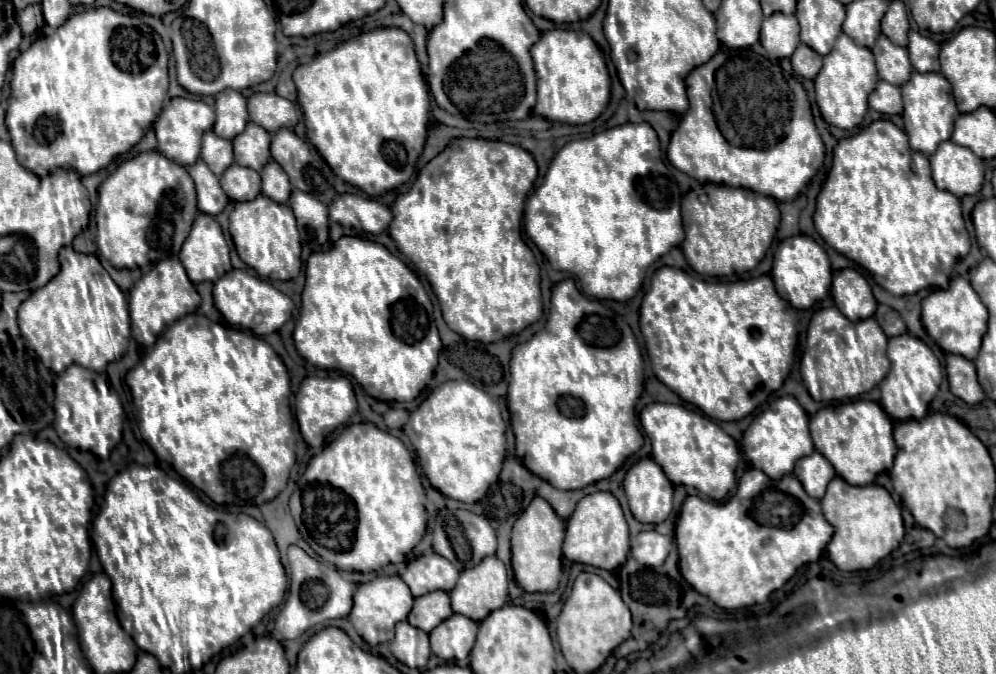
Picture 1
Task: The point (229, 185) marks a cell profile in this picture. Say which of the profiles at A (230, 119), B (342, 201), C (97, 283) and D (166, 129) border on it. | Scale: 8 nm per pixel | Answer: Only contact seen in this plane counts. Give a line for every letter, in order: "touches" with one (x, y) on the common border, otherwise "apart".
A: apart
B: apart
C: apart
D: apart

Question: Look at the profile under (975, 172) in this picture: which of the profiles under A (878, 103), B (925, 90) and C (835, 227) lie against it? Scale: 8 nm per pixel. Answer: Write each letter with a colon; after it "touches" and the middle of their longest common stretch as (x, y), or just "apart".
A: apart
B: touches (939, 145)
C: touches (935, 183)

